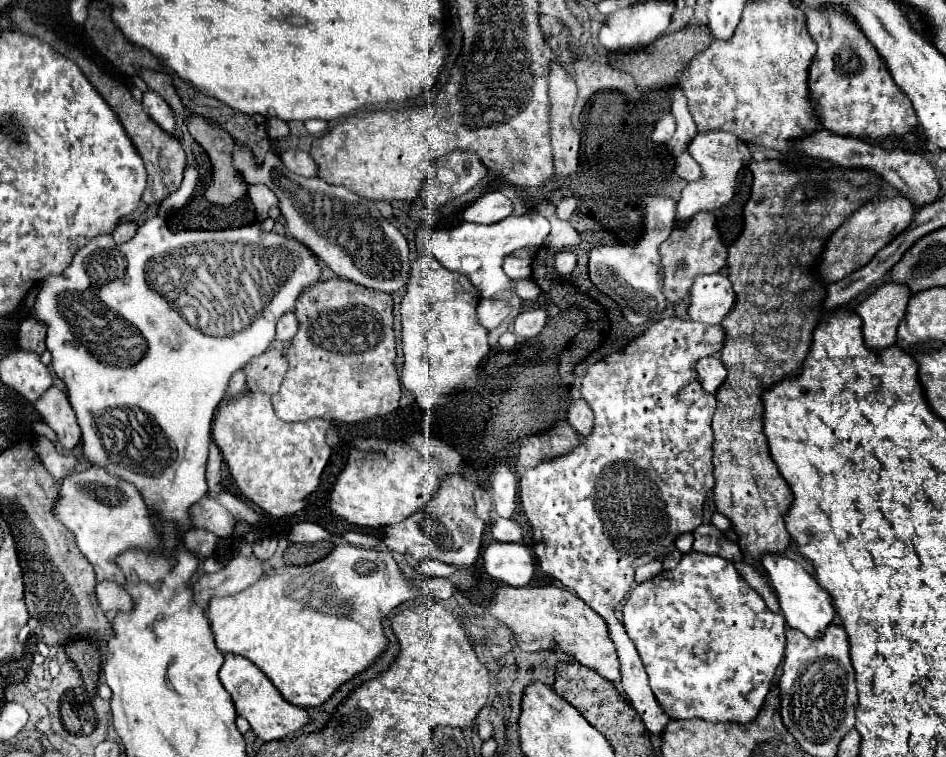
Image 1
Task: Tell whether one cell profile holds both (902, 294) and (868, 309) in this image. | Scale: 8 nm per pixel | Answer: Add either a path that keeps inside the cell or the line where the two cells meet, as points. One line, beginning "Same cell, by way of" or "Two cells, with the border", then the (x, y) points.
Same cell, by way of (866, 307)

